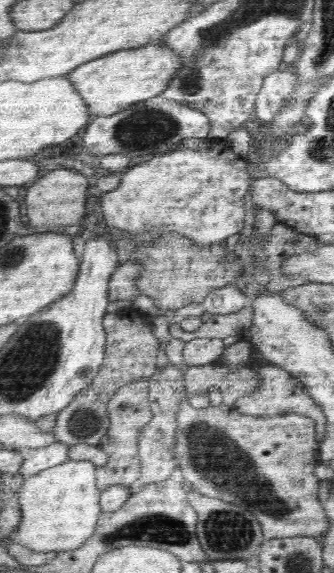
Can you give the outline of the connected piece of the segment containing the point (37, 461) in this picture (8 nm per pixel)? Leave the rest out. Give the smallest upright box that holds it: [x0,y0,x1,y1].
[20,441,70,479]

